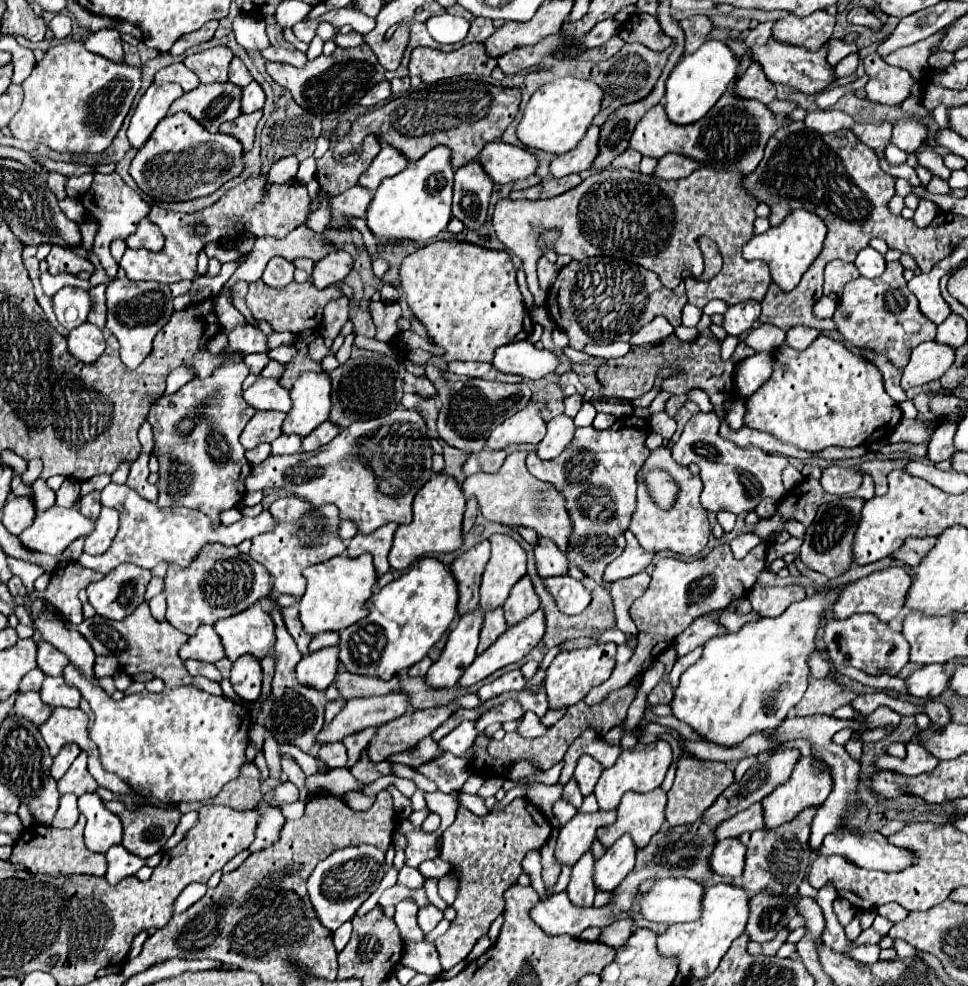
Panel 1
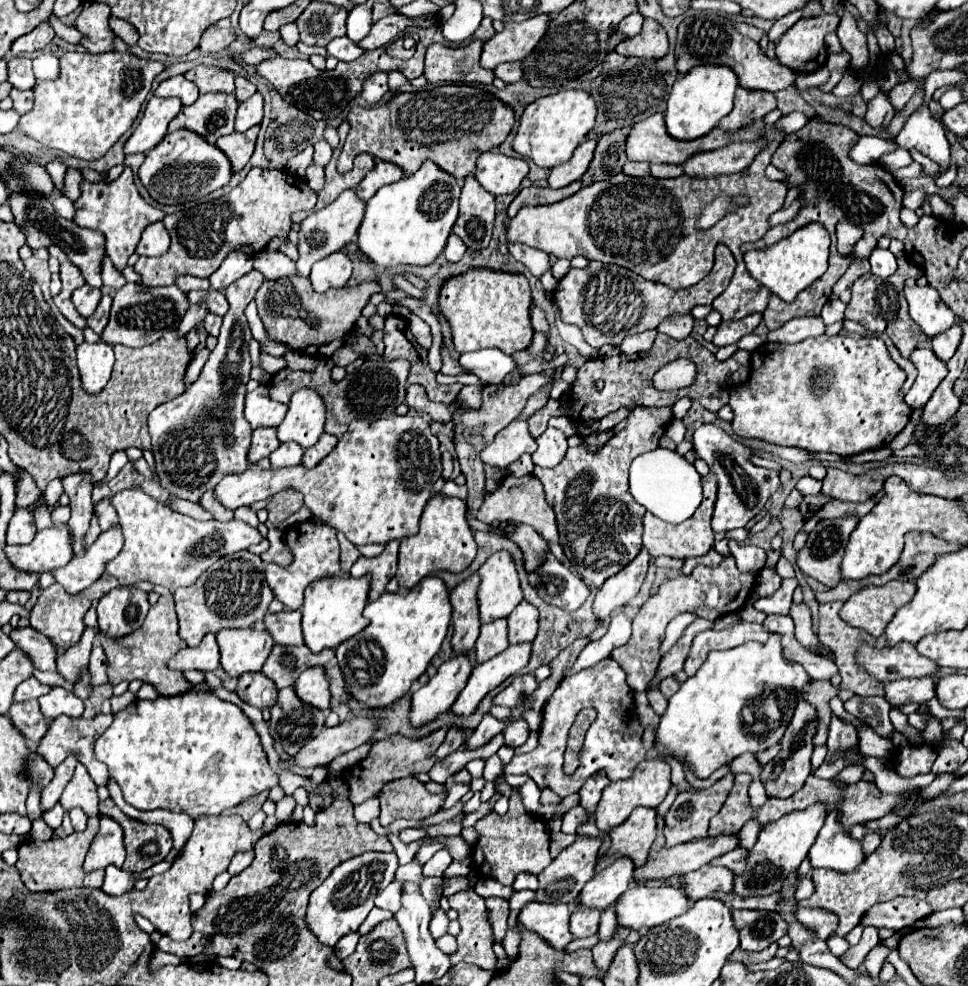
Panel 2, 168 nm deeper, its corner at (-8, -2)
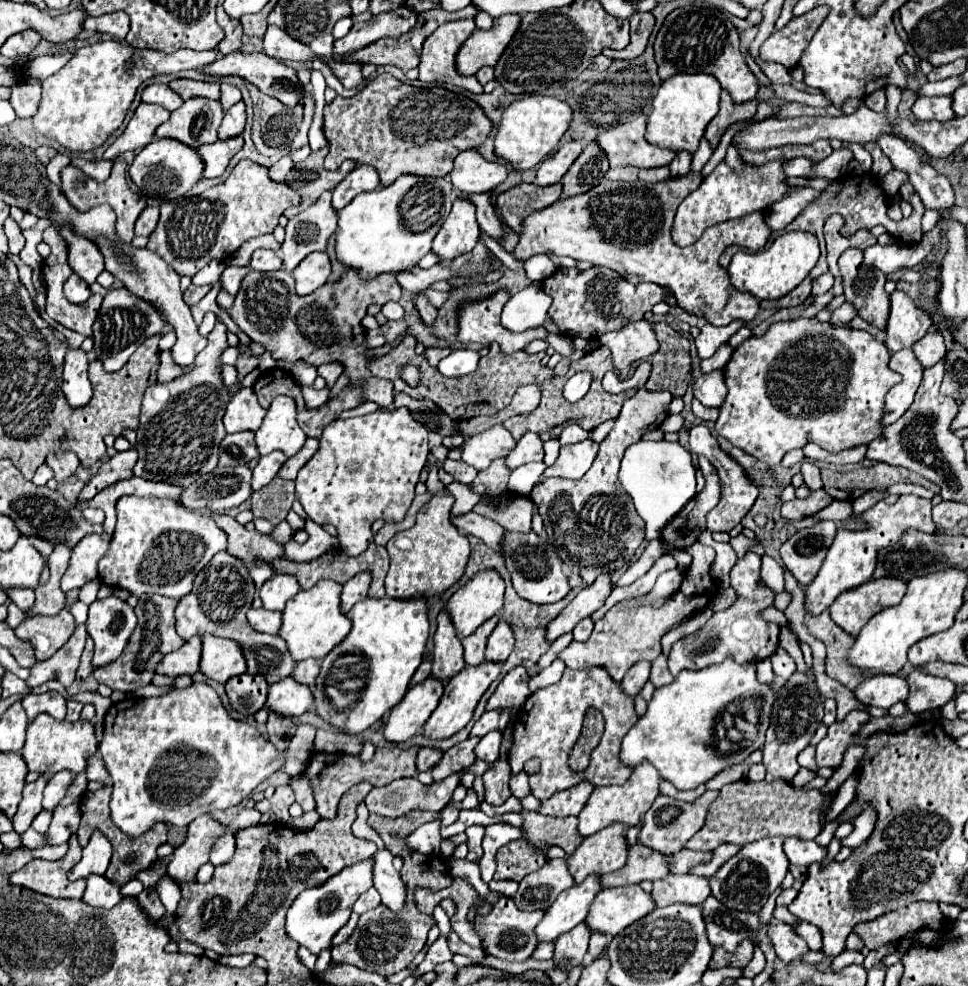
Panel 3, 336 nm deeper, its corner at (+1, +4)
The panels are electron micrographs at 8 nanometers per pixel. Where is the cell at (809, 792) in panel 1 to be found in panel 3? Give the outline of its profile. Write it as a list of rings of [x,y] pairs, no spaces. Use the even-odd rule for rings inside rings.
[[[763,837],[751,845],[743,845],[741,851],[727,863],[723,863],[719,871],[711,877],[713,897],[717,897],[729,909],[751,913],[761,911],[769,895],[781,885],[789,871],[789,861],[783,853],[783,841],[785,837]]]

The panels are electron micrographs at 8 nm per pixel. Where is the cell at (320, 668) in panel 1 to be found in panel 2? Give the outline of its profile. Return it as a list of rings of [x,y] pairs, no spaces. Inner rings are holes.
[[[312,667],[302,671],[302,675],[294,683],[294,691],[298,699],[306,705],[312,705],[322,711],[330,707],[330,691],[328,679],[324,679],[324,667]]]

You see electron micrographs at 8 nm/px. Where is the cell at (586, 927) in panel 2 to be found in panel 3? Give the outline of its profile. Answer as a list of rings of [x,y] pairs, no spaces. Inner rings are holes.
[[[579,923],[575,929],[563,933],[563,937],[557,937],[555,941],[555,963],[567,963],[569,967],[575,967],[583,961],[583,955],[587,953],[589,945],[589,935],[587,933],[587,923]]]

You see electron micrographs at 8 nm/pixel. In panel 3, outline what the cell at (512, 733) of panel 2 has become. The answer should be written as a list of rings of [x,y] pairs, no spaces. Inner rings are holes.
[[[499,729],[487,733],[487,735],[479,741],[479,745],[477,745],[477,749],[475,749],[477,757],[479,757],[479,759],[485,759],[485,761],[491,761],[491,763],[497,761],[499,749],[501,749],[501,741],[503,741],[503,733],[501,733]]]

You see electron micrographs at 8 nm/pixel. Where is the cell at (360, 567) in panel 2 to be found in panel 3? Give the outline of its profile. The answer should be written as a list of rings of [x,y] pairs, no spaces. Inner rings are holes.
[[[357,573],[343,585],[343,595],[341,595],[343,613],[347,613],[357,601],[367,597],[369,583],[371,583],[371,573]]]

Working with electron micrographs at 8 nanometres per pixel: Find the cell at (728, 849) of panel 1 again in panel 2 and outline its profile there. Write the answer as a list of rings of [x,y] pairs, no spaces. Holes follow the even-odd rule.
[[[704,865],[700,871],[692,871],[688,875],[682,875],[680,887],[684,889],[684,895],[694,903],[704,897],[712,897],[714,891],[730,893],[732,891],[732,871],[724,871],[722,867]]]

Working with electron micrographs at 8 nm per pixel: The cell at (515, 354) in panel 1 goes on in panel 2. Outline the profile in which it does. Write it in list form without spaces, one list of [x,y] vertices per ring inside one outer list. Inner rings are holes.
[[[482,349],[460,355],[460,367],[476,375],[484,385],[500,385],[504,377],[516,369],[516,363],[500,349]]]

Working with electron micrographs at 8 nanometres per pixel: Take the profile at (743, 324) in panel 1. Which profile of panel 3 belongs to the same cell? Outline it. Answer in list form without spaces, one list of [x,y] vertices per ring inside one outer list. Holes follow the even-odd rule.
[[[731,321],[731,325],[725,325],[725,327],[715,327],[711,323],[707,323],[703,329],[701,329],[701,335],[695,339],[695,345],[697,345],[697,351],[699,351],[699,357],[701,359],[707,359],[711,357],[721,343],[727,343],[729,337],[739,331],[739,327],[745,325],[743,321]]]

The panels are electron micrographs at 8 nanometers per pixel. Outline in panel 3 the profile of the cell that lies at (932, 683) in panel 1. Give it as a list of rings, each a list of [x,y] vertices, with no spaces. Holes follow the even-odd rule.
[[[875,675],[865,679],[855,689],[855,695],[865,705],[889,709],[897,701],[907,699],[907,679],[903,675]]]

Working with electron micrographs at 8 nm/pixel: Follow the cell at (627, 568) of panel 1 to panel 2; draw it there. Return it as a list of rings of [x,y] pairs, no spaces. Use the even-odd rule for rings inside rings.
[[[642,549],[640,555],[636,555],[636,559],[628,567],[624,567],[624,571],[610,577],[598,589],[592,605],[596,621],[606,621],[612,615],[612,611],[624,607],[638,593],[648,571],[648,559],[648,551]]]

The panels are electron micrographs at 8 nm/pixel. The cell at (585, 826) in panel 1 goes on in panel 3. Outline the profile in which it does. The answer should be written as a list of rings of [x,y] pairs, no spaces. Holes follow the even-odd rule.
[[[567,857],[547,861],[541,869],[529,873],[519,883],[519,891],[513,897],[523,911],[549,909],[561,891],[573,887],[573,877],[567,869]]]

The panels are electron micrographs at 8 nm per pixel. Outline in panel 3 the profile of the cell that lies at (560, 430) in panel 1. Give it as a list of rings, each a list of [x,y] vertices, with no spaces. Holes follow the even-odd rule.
[[[525,433],[517,447],[507,455],[507,465],[509,469],[515,469],[523,463],[529,463],[529,461],[543,461],[545,457],[545,451],[543,451],[543,441],[537,433]]]

